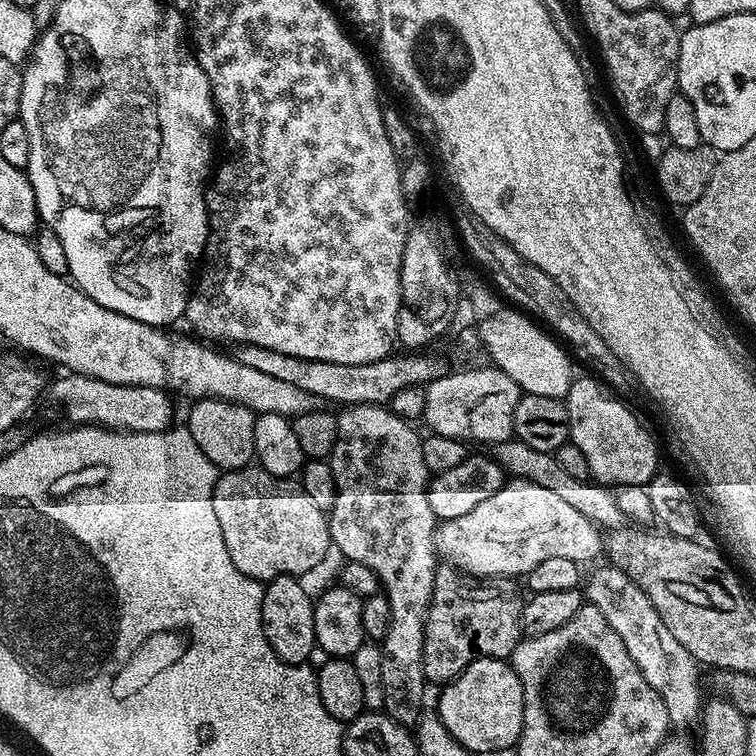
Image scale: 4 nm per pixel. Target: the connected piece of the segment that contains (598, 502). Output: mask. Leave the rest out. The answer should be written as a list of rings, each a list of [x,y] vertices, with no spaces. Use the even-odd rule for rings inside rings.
[[[511,438],[495,445],[494,459],[499,462],[500,467],[509,477],[517,480],[529,480],[534,482],[534,486],[543,486],[553,494],[558,494],[558,498],[563,498],[569,506],[574,506],[574,510],[578,510],[578,514],[586,514],[586,518],[590,518],[592,523],[601,529],[611,530],[621,527],[625,523],[626,517],[622,514],[622,510],[618,510],[618,502],[611,487],[599,482],[579,480],[566,474],[566,470],[562,470],[562,466],[558,466],[556,457],[551,452],[534,450],[522,441]]]

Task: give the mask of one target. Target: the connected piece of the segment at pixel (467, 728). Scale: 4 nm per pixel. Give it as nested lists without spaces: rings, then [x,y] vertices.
[[[489,656],[470,662],[439,689],[440,701],[435,711],[441,722],[450,730],[454,739],[470,754],[476,752],[504,752],[515,749],[522,734],[522,714],[524,713],[524,699],[522,698],[522,682],[518,682],[518,674],[513,670],[507,659],[495,660]]]

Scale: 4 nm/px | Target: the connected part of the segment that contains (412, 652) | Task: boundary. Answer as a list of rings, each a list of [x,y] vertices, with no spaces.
[[[353,404],[343,409],[344,413],[336,416],[337,420],[337,441],[334,442],[333,450],[330,455],[330,463],[334,470],[334,482],[336,483],[336,497],[332,511],[327,513],[328,533],[332,536],[332,544],[344,555],[345,561],[353,560],[362,562],[369,570],[374,570],[376,577],[380,579],[382,595],[390,602],[390,630],[386,630],[382,641],[382,694],[384,695],[383,712],[394,722],[405,726],[412,726],[421,719],[422,711],[420,707],[424,704],[424,627],[428,617],[428,607],[434,588],[434,574],[438,567],[438,557],[436,554],[436,525],[438,523],[434,510],[430,510],[428,501],[428,482],[430,473],[426,466],[426,458],[422,458],[422,436],[416,433],[411,423],[398,414],[394,414],[391,408],[383,404]]]

